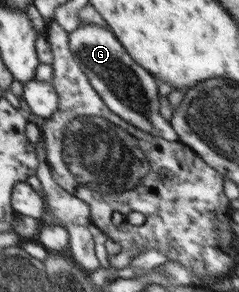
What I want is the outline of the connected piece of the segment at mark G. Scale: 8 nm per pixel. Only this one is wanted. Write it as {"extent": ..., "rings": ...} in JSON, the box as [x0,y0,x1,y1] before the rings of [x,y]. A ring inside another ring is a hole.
{"extent":[69,23,179,141],"rings":[[[82,23],[76,30],[69,32],[69,49],[74,54],[76,63],[88,77],[92,88],[114,114],[144,132],[167,141],[179,140],[171,122],[161,115],[157,77],[152,76],[138,63],[134,63],[109,27]]]}

